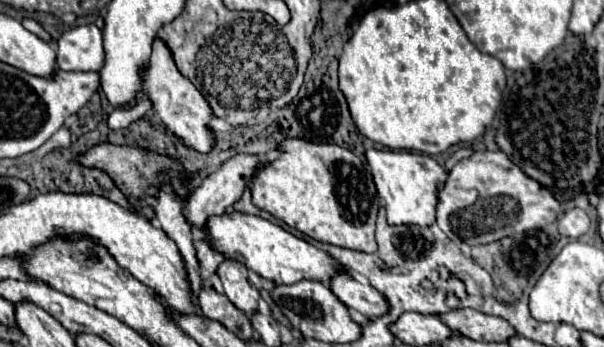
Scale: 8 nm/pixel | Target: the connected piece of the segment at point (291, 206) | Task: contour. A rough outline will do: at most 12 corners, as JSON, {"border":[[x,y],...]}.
{"border":[[283,140],[253,204],[375,252],[377,190],[347,148]]}

